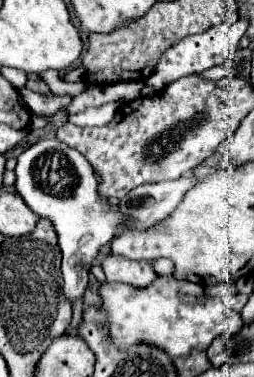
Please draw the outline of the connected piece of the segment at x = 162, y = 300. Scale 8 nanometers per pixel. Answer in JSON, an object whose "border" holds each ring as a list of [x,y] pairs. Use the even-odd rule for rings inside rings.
{"border":[[[158,275],[146,289],[136,289],[126,283],[102,283],[100,297],[102,309],[108,315],[110,339],[118,349],[146,343],[162,349],[170,359],[186,357],[194,349],[204,351],[214,337],[230,329],[236,315],[218,297],[206,295],[202,285],[176,281],[170,275]]]}

